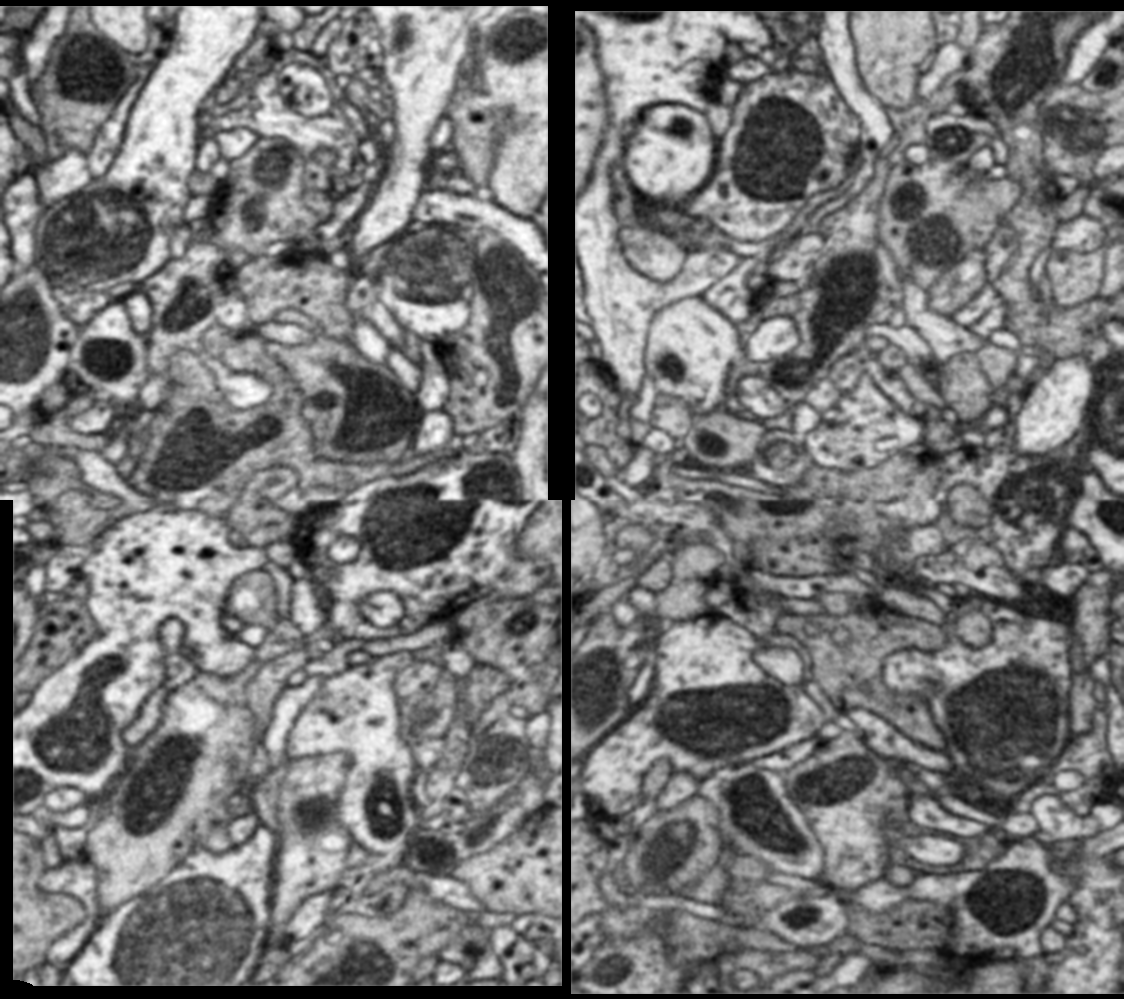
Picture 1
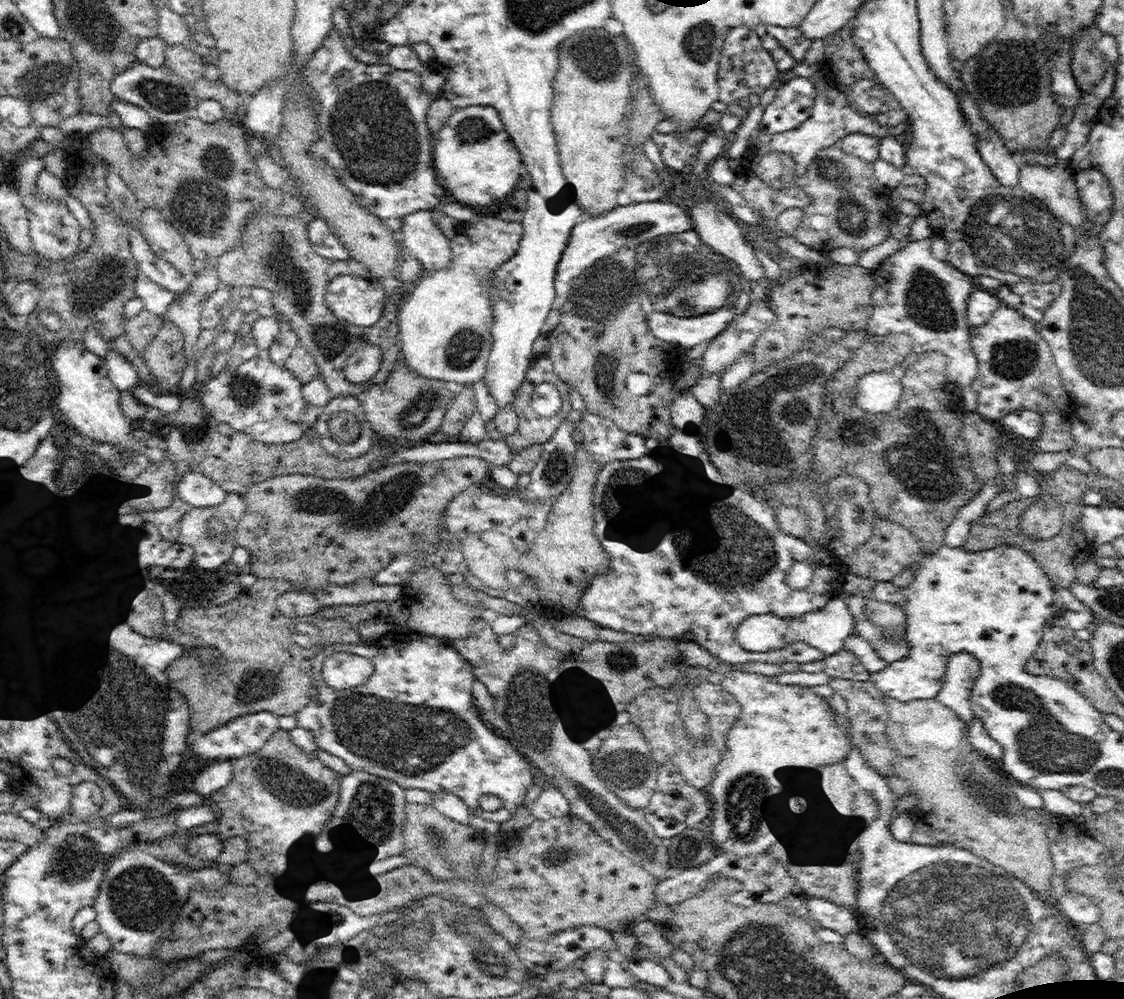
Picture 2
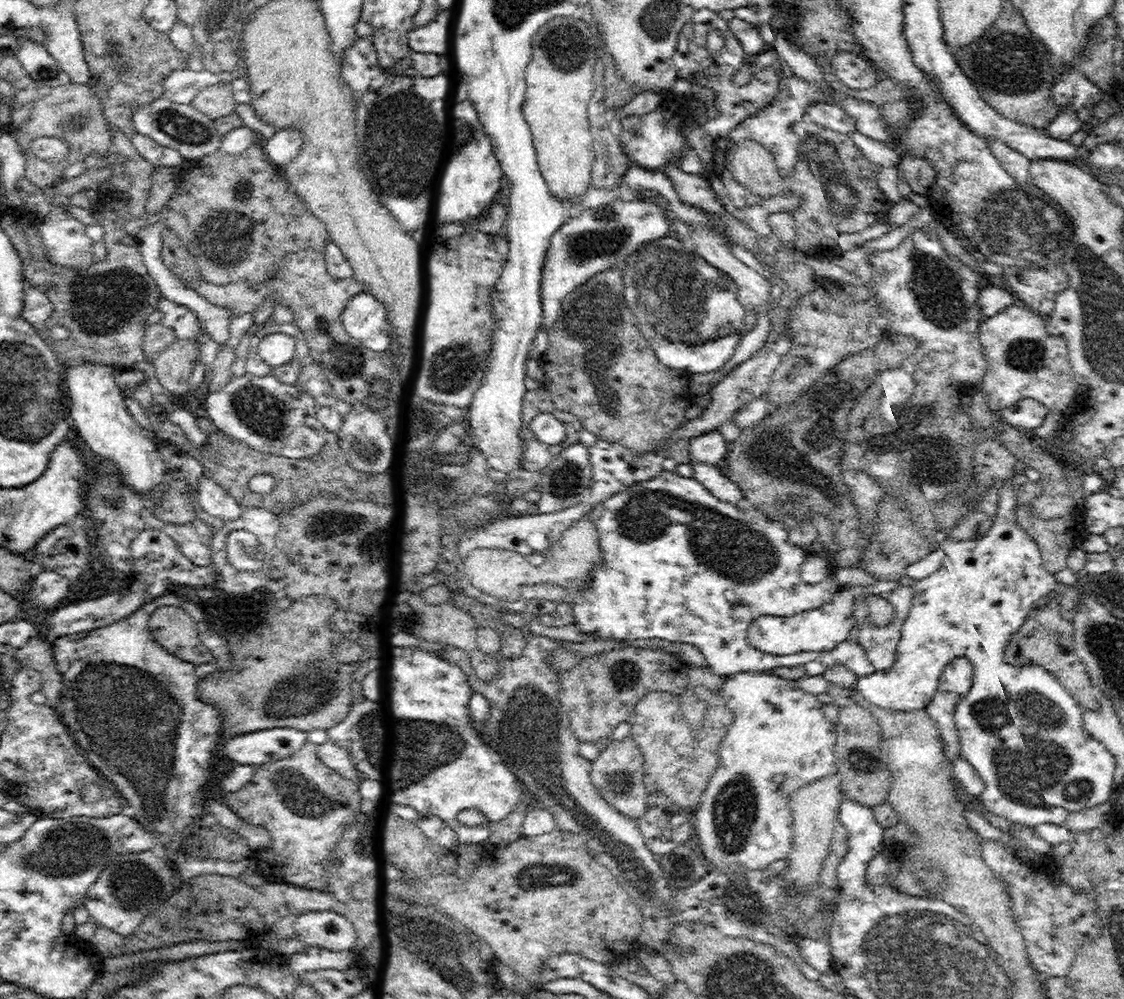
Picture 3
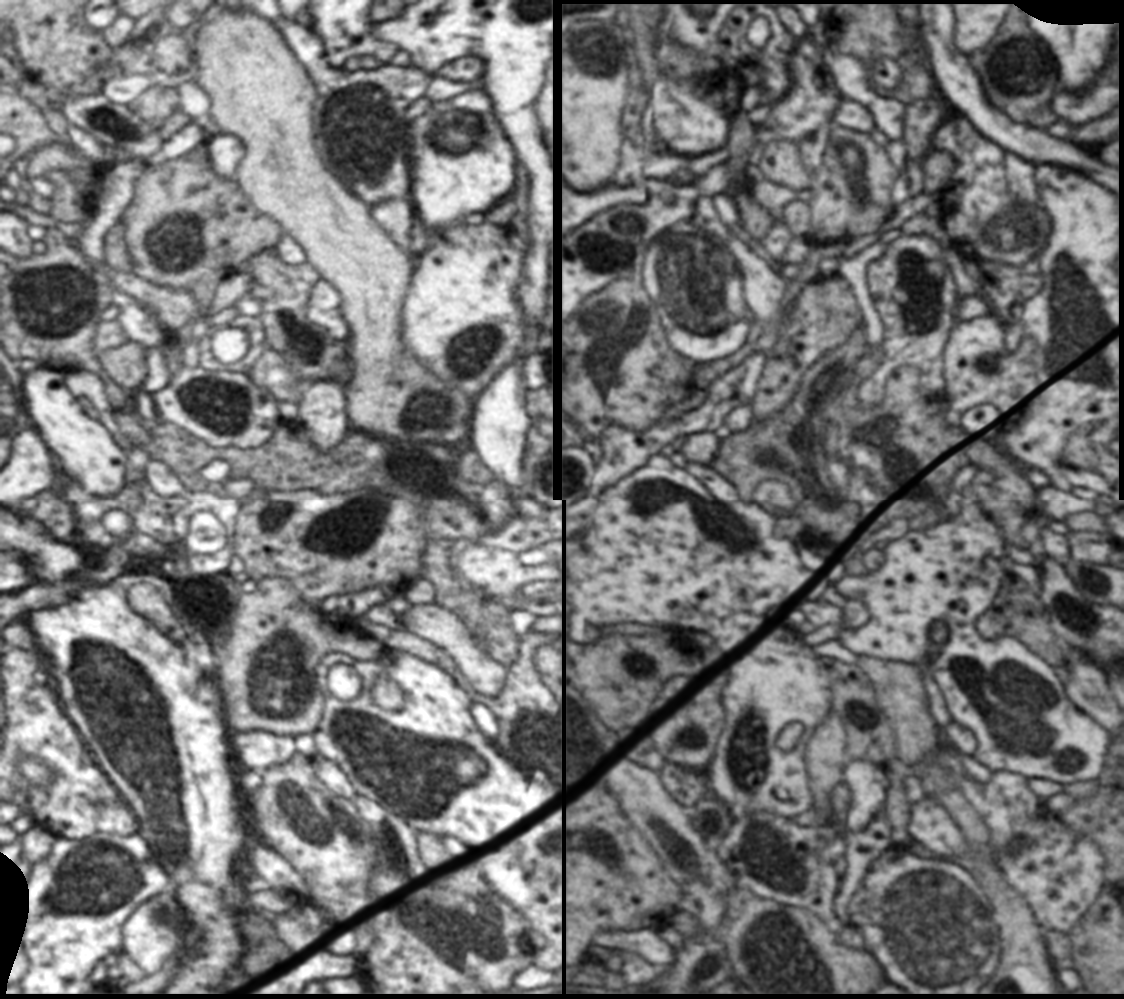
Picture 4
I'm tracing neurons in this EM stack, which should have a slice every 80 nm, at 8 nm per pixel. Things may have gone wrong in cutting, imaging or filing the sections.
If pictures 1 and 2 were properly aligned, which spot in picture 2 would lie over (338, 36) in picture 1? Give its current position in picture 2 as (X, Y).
(762, 51)

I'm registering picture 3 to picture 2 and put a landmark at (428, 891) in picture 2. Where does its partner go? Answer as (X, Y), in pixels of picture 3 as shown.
(395, 905)

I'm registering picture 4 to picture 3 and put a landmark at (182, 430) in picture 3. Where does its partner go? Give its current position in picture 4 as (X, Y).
(136, 424)

